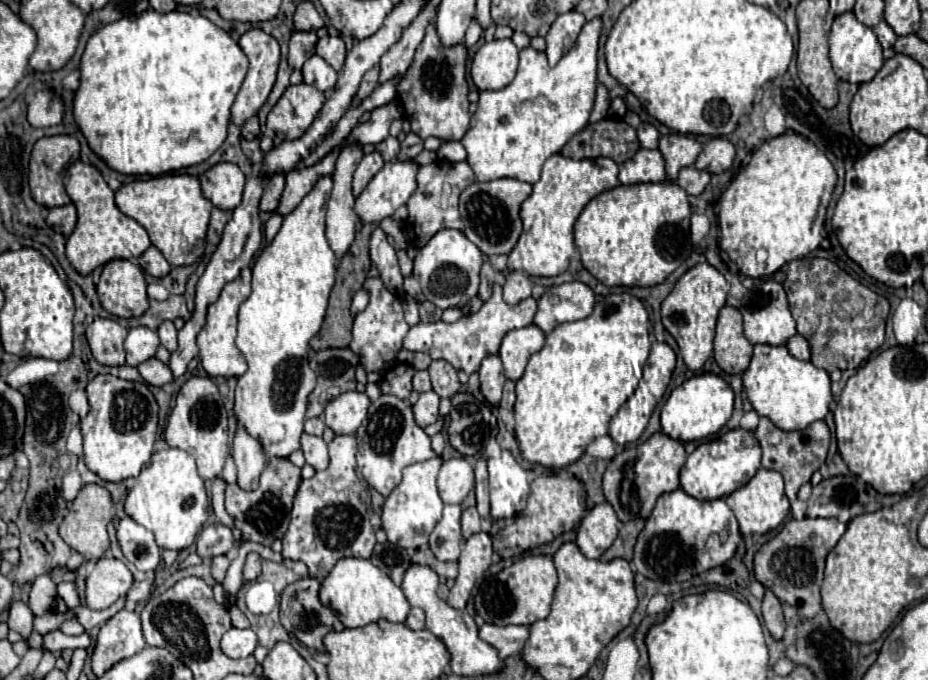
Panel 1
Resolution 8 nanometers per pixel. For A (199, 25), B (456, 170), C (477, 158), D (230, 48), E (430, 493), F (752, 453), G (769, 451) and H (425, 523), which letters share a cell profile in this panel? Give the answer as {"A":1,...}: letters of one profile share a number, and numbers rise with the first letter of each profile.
{"A":1,"B":2,"C":3,"D":1,"E":4,"F":5,"G":6,"H":4}

